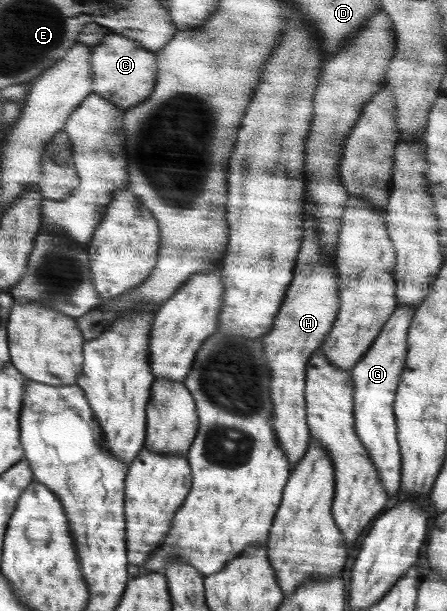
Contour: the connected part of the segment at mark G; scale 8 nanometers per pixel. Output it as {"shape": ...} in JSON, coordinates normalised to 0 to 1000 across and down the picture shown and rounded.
{"shape":[[[924,499],[888,501],[888,514],[870,519],[852,538],[850,550],[808,589],[785,604],[790,614],[790,642],[799,645],[799,709],[808,723],[826,730],[823,738],[841,759],[859,797],[875,810],[895,809],[895,782],[902,779],[902,745],[893,738],[888,691],[881,678],[886,638],[906,602],[913,583],[913,543],[922,534]]]}

